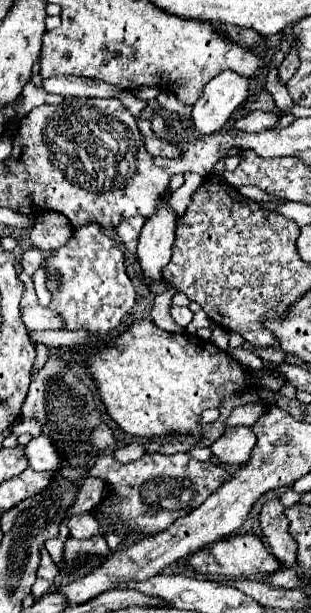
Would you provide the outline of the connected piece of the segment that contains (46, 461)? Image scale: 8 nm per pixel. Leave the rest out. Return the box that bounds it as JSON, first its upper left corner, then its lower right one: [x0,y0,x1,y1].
[26,436,64,472]

